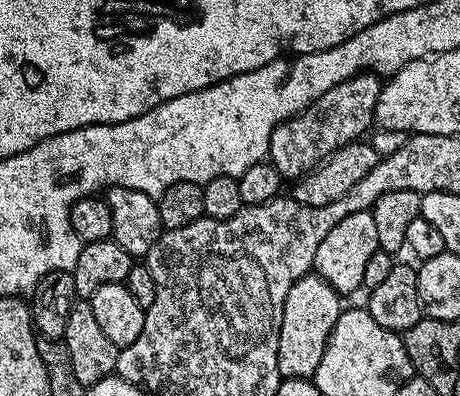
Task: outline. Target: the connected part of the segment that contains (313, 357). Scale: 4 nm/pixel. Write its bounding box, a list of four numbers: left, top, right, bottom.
[278,274,342,380]

